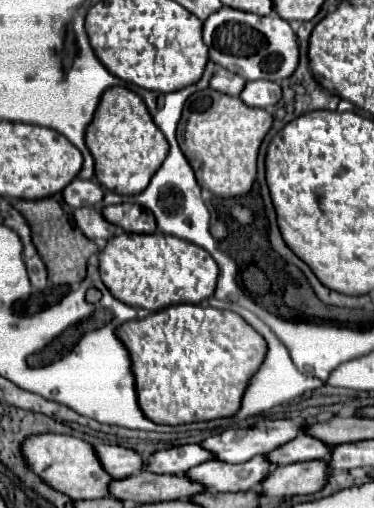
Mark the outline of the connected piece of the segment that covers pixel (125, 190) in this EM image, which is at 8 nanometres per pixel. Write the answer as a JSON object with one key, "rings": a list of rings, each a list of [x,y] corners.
{"rings":[[[124,86],[108,88],[86,130],[86,146],[94,156],[96,178],[116,194],[140,194],[168,154],[168,142],[154,124],[144,100]]]}

